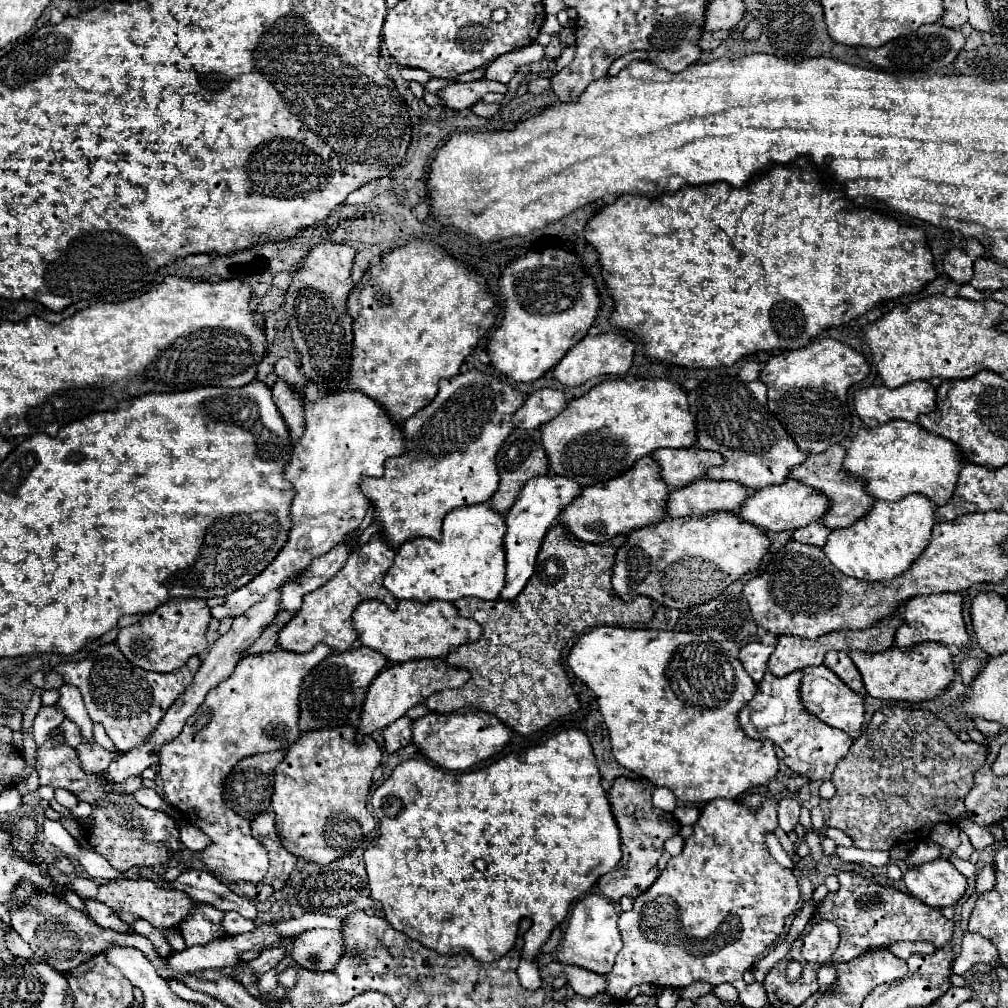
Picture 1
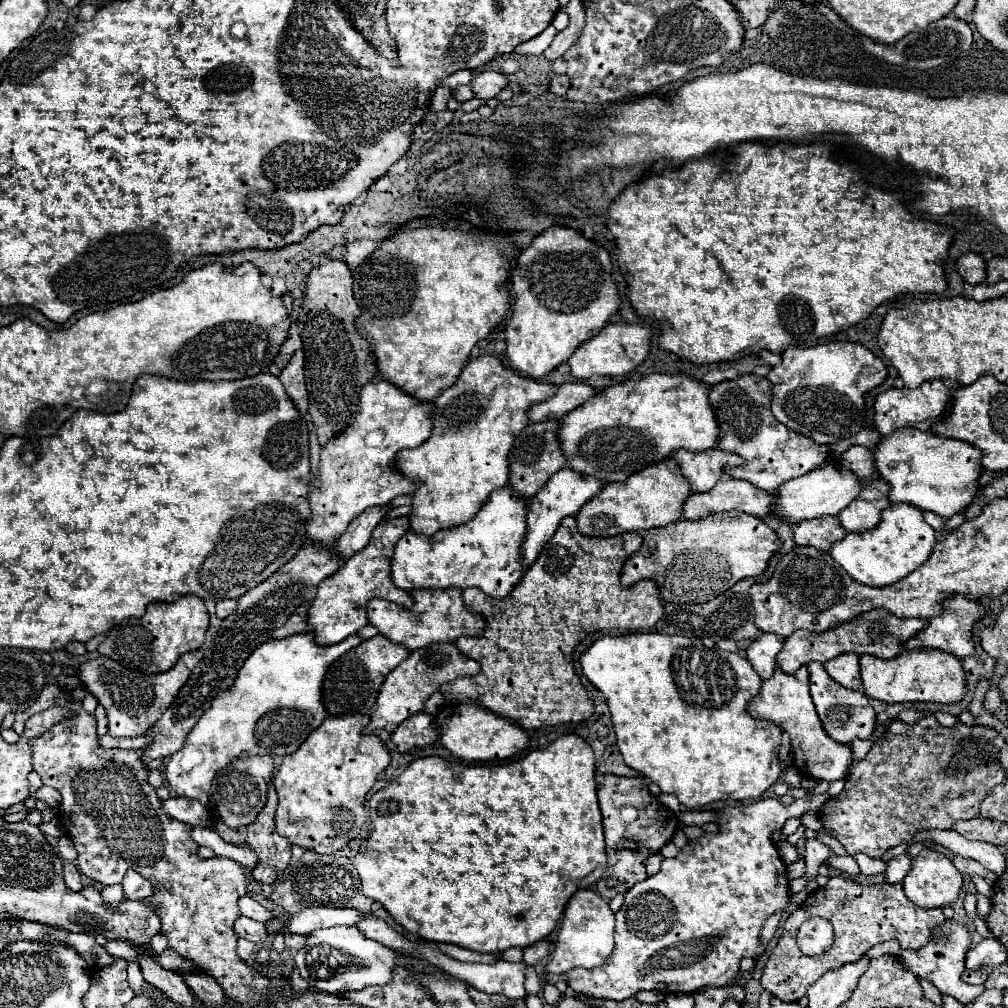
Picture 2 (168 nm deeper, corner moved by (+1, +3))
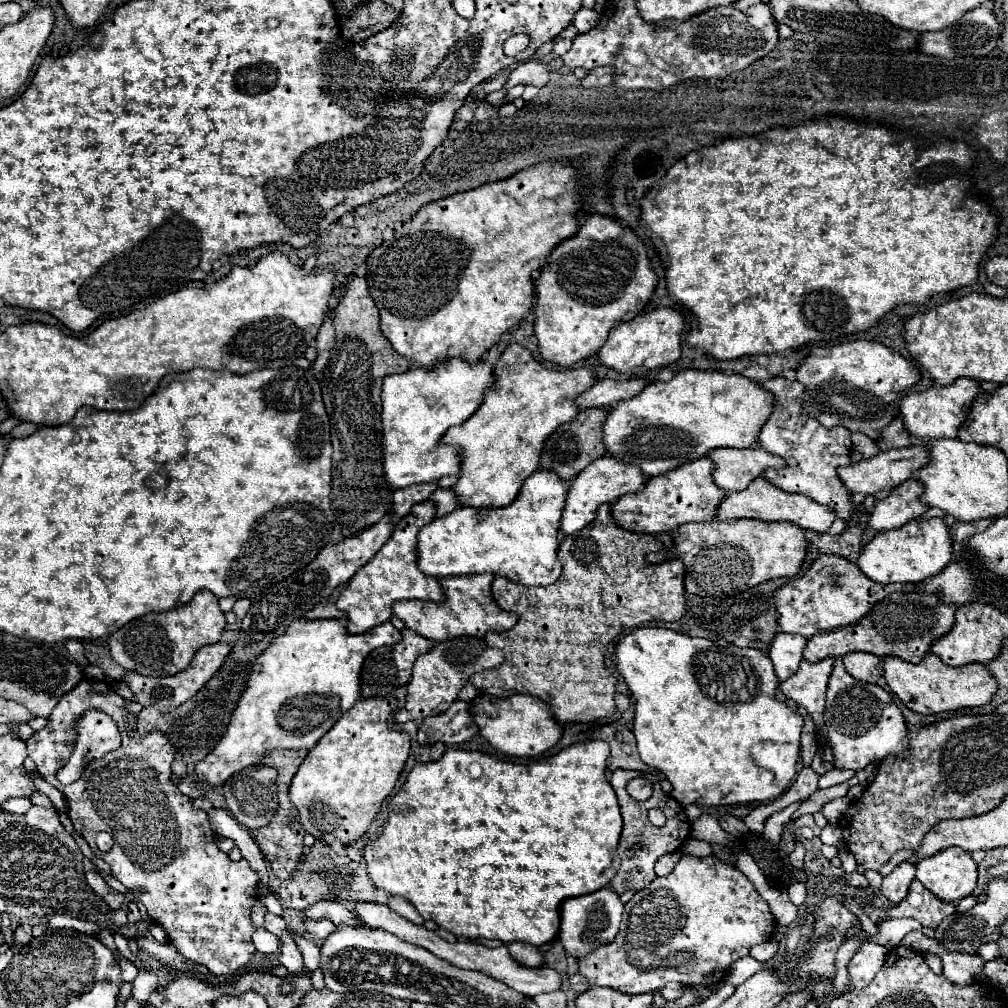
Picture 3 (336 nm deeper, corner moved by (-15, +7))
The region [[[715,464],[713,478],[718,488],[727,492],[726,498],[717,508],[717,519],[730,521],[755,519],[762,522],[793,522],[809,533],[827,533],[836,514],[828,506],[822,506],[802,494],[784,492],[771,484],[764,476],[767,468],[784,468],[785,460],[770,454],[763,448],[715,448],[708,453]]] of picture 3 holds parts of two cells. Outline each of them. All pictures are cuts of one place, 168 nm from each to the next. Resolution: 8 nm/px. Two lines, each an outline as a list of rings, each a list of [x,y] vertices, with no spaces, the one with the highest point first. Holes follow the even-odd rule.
[[[715,448],[708,453],[715,464],[713,478],[718,488],[734,493],[749,488],[752,480],[763,477],[767,468],[784,468],[785,460],[763,448]]]
[[[765,476],[752,480],[749,488],[740,492],[727,493],[724,501],[717,508],[717,519],[730,521],[755,519],[762,522],[793,522],[809,533],[827,533],[834,523],[836,514],[828,506],[822,506],[802,494],[784,492],[771,484]]]

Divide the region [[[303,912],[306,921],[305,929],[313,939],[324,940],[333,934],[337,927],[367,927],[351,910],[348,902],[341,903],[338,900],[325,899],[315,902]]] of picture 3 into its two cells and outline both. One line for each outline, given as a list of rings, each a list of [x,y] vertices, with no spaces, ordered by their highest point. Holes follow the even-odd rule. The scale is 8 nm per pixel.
[[[322,900],[315,902],[303,911],[305,921],[327,918],[337,927],[365,928],[367,925],[360,920],[350,908],[348,902],[341,903],[338,900]]]
[[[327,918],[320,920],[308,920],[305,924],[305,929],[313,939],[324,940],[328,938],[330,934],[333,934],[337,929],[337,926]]]

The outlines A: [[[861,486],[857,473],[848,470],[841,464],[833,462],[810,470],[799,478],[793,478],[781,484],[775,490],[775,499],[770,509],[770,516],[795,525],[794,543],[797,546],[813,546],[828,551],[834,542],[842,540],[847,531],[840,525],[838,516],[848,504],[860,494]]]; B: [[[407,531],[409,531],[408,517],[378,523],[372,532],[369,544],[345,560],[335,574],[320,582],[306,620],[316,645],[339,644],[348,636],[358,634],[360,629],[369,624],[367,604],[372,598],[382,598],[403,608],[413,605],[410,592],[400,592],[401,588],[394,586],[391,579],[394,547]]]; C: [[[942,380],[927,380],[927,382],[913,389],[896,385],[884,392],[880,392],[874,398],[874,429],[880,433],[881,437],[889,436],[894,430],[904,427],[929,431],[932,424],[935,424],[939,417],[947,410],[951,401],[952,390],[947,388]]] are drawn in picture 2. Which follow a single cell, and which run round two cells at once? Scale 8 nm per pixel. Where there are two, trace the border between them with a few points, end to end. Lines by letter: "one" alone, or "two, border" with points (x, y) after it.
A: two, border (837, 517), (835, 515), (821, 515), (812, 519), (805, 519), (795, 525)
B: one
C: one

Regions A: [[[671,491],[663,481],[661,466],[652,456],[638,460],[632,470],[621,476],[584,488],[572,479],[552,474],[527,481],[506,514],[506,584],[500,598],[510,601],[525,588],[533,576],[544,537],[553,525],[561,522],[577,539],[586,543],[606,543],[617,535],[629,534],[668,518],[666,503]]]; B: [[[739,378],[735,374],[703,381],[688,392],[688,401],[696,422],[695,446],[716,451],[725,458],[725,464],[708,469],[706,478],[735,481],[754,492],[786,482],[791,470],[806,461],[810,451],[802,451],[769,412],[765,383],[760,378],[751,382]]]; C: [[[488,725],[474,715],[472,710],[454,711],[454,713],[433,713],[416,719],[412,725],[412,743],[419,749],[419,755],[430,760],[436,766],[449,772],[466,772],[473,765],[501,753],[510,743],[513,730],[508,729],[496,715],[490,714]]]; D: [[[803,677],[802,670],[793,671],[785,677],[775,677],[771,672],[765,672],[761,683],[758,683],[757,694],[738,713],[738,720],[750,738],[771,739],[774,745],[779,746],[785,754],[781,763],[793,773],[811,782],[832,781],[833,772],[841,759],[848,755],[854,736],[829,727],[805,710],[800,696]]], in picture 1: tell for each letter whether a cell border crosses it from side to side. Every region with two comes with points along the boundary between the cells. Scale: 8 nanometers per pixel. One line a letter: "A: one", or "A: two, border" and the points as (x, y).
A: two, border (582, 488), (581, 493), (560, 513), (558, 521)
B: one
C: one
D: one

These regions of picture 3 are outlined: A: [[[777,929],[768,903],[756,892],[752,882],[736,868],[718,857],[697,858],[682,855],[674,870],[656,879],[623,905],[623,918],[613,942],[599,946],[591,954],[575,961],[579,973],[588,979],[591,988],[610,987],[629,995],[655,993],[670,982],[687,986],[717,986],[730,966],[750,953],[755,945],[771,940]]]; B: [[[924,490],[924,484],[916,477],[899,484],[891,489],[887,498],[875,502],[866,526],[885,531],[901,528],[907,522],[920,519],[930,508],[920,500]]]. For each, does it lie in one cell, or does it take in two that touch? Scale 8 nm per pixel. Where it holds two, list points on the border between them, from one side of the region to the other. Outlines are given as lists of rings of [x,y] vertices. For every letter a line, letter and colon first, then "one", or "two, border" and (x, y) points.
A: one
B: one

